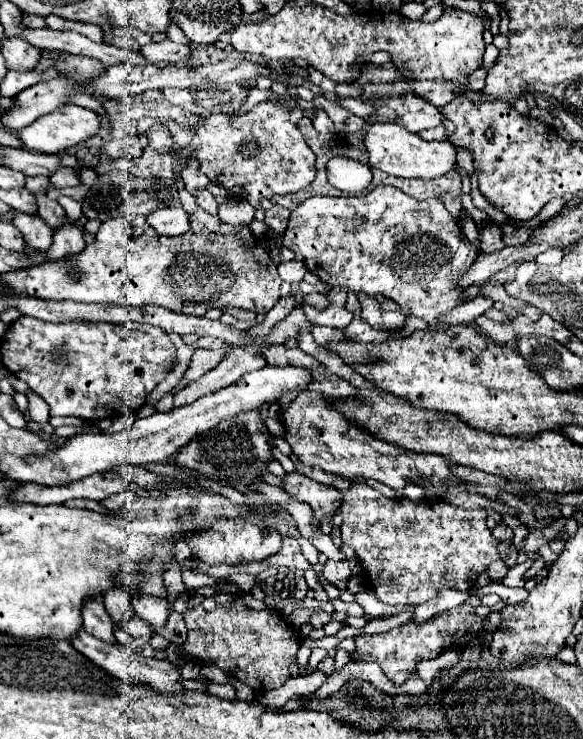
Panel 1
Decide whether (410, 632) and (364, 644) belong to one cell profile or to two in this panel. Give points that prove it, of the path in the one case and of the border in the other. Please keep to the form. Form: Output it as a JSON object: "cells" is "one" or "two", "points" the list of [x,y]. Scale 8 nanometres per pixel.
{"cells":"one","points":[[387,646]]}

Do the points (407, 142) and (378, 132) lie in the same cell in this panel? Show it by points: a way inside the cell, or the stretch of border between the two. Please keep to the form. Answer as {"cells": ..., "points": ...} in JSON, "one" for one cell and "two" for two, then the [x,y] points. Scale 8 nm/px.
{"cells":"one","points":[[393,130]]}

